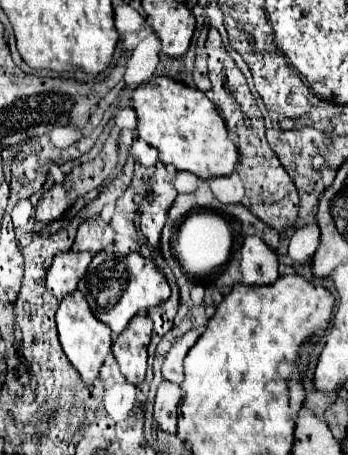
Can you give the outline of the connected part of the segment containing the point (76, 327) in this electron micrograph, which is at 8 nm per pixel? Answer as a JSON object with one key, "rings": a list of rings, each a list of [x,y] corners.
{"rings":[[[81,291],[71,293],[69,297],[65,297],[59,303],[57,329],[59,329],[59,339],[61,339],[65,355],[75,365],[81,379],[85,383],[91,383],[99,375],[99,367],[105,361],[105,357],[111,353],[111,341],[113,341],[111,339],[111,329],[105,323],[97,321],[97,317],[93,317],[93,313],[91,313],[91,309],[89,309]]]}

